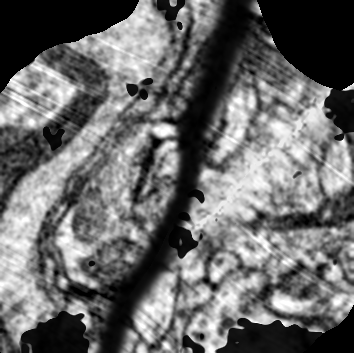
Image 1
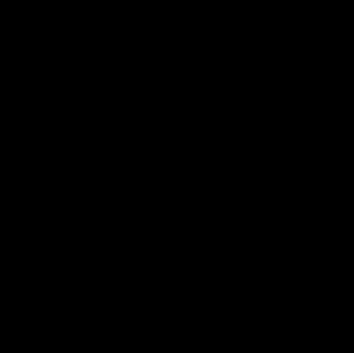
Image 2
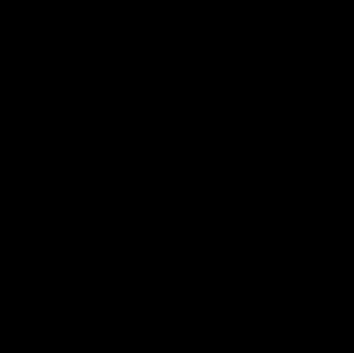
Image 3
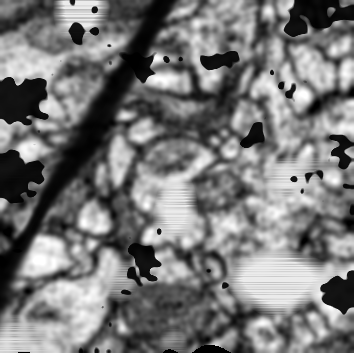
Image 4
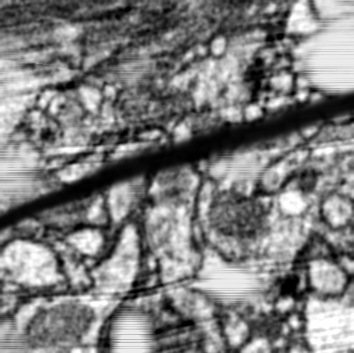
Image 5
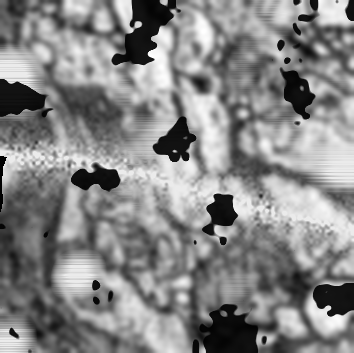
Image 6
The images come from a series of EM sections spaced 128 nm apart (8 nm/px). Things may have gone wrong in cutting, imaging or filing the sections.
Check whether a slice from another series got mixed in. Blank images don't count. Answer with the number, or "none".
none

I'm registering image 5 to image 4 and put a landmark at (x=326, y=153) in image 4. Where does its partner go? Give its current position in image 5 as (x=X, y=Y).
(x=331, y=179)

